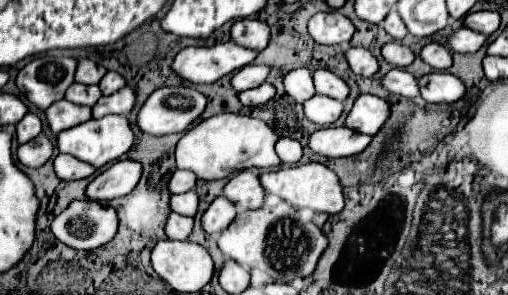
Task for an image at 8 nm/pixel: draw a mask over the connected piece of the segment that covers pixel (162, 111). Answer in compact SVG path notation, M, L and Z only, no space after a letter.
M158 88L140 108L136 124L142 132L152 136L184 132L204 112L204 108L206 96L194 88Z

